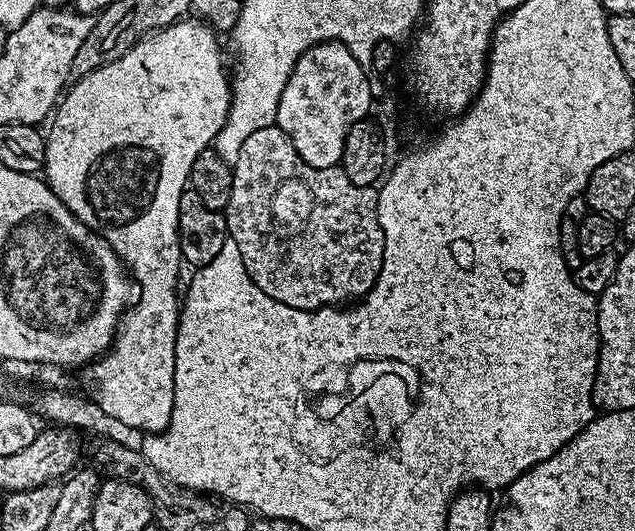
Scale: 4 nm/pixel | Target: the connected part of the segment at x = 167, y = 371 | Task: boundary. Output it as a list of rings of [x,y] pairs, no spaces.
[[[182,20],[176,22],[173,26],[169,26],[165,30],[158,30],[157,33],[149,35],[147,38],[141,39],[140,42],[135,44],[135,48],[131,48],[121,58],[117,58],[114,62],[108,62],[107,65],[101,66],[97,70],[92,70],[90,74],[78,77],[76,81],[72,83],[64,91],[63,97],[60,99],[59,105],[56,107],[55,113],[52,115],[51,121],[48,123],[49,130],[47,129],[47,137],[45,140],[45,168],[43,171],[43,177],[46,182],[49,183],[49,187],[55,192],[55,196],[59,196],[59,200],[63,200],[63,204],[67,204],[69,211],[74,214],[79,221],[82,222],[87,228],[91,228],[96,232],[100,238],[107,240],[107,244],[113,247],[113,251],[117,253],[121,261],[125,263],[126,271],[131,275],[132,281],[135,283],[141,291],[136,291],[135,301],[126,309],[125,313],[121,315],[121,321],[117,324],[117,332],[113,335],[113,345],[101,355],[100,358],[88,363],[80,371],[81,374],[81,386],[88,399],[93,401],[95,404],[103,408],[104,412],[107,412],[110,416],[115,416],[118,420],[123,420],[124,423],[131,425],[134,428],[139,428],[144,432],[151,434],[160,434],[161,431],[167,428],[167,424],[171,420],[171,408],[175,404],[175,372],[177,371],[177,319],[179,317],[179,286],[177,290],[177,277],[181,274],[181,266],[183,267],[183,259],[181,257],[181,245],[179,244],[179,196],[183,196],[183,192],[189,186],[189,172],[191,170],[191,164],[195,164],[195,156],[199,156],[199,152],[210,149],[213,145],[213,141],[217,138],[219,128],[223,128],[223,124],[227,120],[227,112],[229,111],[229,96],[231,93],[231,78],[227,73],[227,66],[225,70],[225,62],[221,59],[221,46],[217,43],[218,35],[214,33],[212,29],[206,23],[200,20]]]

